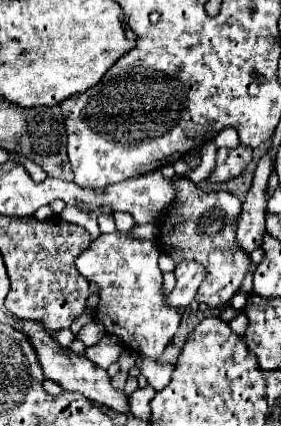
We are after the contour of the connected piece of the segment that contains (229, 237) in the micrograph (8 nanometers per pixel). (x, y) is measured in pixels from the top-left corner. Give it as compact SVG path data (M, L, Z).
M177 180L175 188L179 206L173 210L173 214L167 214L161 220L155 242L159 250L171 254L175 262L181 262L185 258L199 260L207 270L207 278L197 292L197 302L205 302L211 308L225 306L241 288L251 268L249 254L237 246L235 238L237 216L241 212L239 198L229 192L203 192L201 188L193 186L191 180Z

